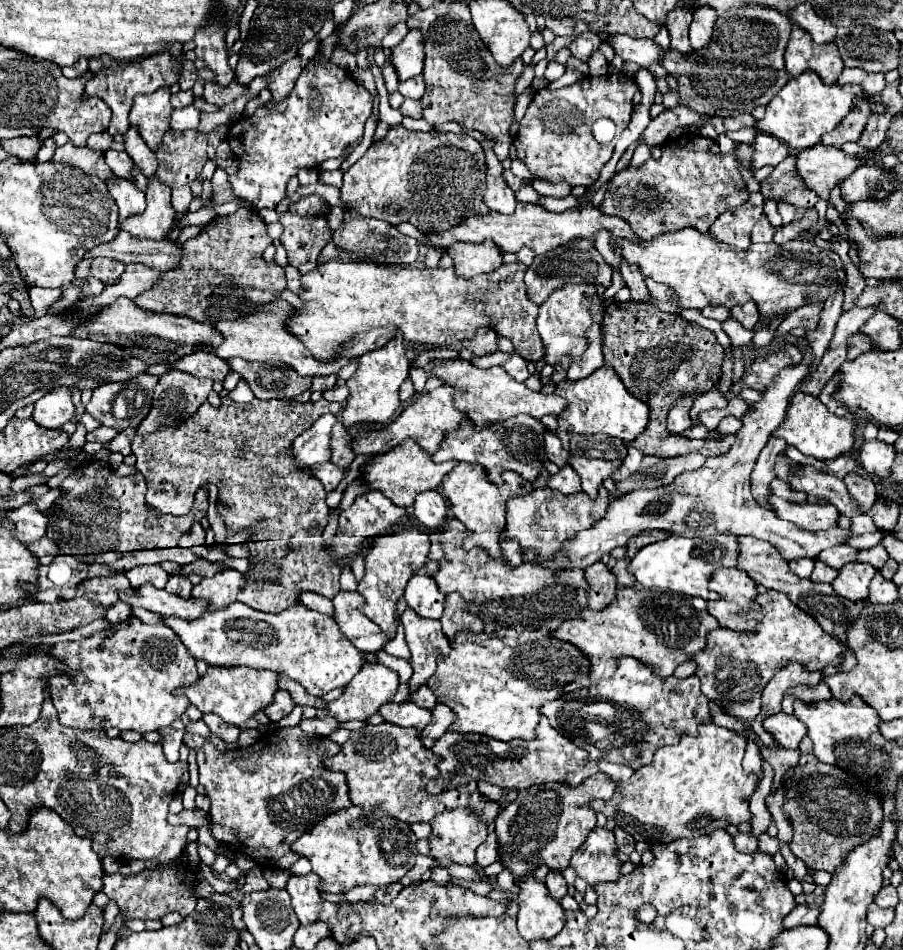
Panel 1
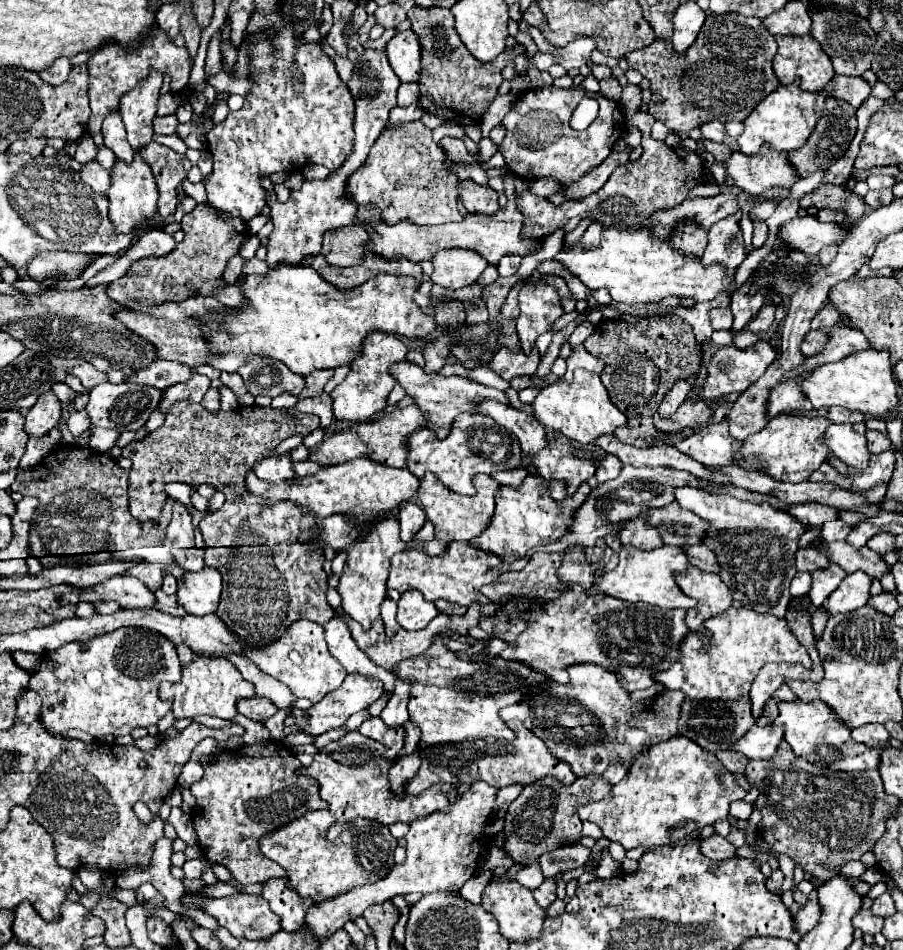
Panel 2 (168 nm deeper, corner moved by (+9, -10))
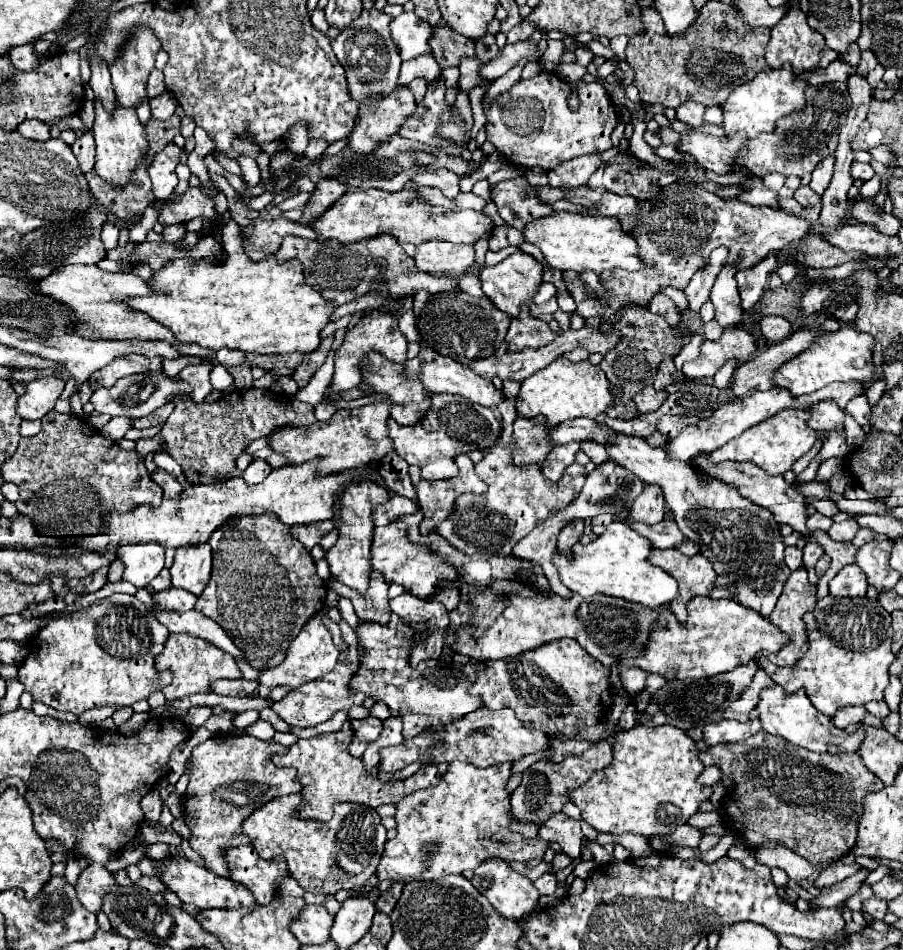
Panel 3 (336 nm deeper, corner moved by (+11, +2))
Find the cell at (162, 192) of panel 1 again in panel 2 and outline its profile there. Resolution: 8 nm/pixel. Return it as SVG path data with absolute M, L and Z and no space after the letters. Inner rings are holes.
M135 152L131 164L115 158L107 198L109 198L109 218L117 232L135 232L135 234L145 232L147 218L157 214L157 186L149 164L141 158L139 152Z

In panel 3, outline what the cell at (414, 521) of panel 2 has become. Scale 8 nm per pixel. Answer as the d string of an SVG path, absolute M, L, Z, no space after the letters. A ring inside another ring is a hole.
M395 494L395 496L383 506L383 512L385 512L385 516L387 516L389 520L397 520L399 516L403 516L403 514L413 514L413 512L417 512L417 510L419 510L419 504L417 504L415 500L409 500L409 498L399 496L399 494Z

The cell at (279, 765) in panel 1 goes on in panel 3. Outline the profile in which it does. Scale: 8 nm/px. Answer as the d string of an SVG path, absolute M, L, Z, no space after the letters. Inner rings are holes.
M213 736L193 748L193 772L185 792L185 824L191 830L191 848L205 858L205 866L217 876L229 876L223 864L223 852L231 846L251 844L241 832L241 824L251 812L273 798L301 792L303 786L295 776L295 768L279 768L271 756L283 746L273 740L257 740L253 736Z

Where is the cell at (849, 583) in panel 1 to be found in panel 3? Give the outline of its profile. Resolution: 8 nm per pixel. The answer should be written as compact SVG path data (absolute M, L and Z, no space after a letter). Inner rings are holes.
M857 564L845 566L831 582L829 582L829 594L831 596L865 596L867 592L867 576L863 576L863 570Z

